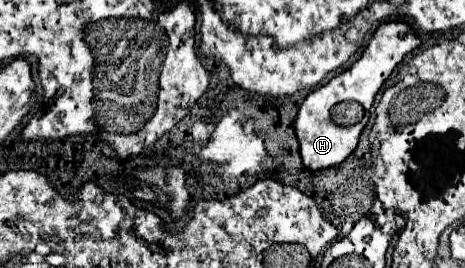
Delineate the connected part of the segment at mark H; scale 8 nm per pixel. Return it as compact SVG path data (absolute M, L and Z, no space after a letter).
M385 22L375 30L375 34L373 34L369 46L365 48L363 56L351 68L347 68L345 72L333 76L327 84L319 86L317 90L313 90L303 100L293 126L295 126L295 134L299 138L299 150L301 150L303 166L307 170L323 170L323 168L331 168L331 166L341 164L355 150L355 146L359 142L359 134L365 128L367 116L359 124L343 128L343 126L337 126L337 124L331 122L329 110L339 102L355 100L365 108L365 112L369 112L369 108L371 108L371 104L375 100L375 94L379 92L383 82L391 76L395 66L411 50L415 50L419 44L421 44L421 40L413 34L413 30L405 22Z

